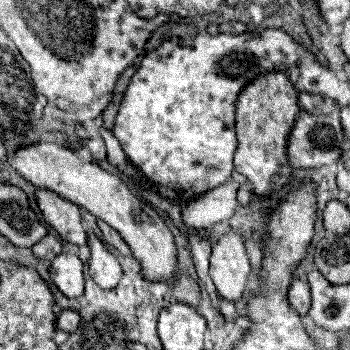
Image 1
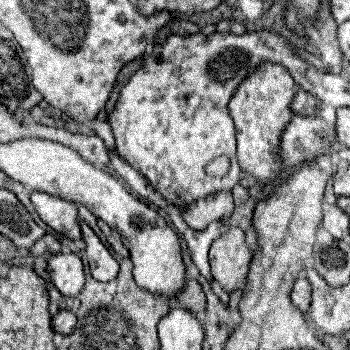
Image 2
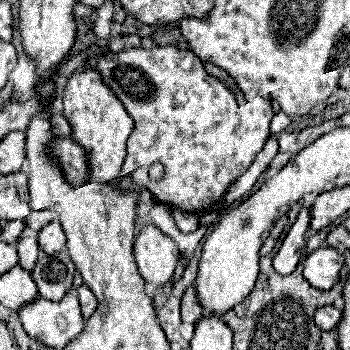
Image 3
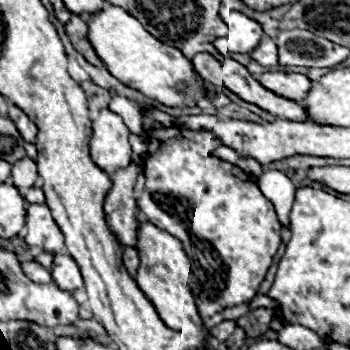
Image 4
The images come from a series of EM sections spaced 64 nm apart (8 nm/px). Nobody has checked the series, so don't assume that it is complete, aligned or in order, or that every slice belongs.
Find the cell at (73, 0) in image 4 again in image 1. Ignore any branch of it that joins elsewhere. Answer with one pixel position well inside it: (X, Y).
(181, 331)

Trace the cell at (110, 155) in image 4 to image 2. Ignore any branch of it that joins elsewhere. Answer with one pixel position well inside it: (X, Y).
(229, 259)

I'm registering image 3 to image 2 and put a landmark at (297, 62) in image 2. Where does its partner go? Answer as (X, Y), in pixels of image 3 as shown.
(57, 82)

